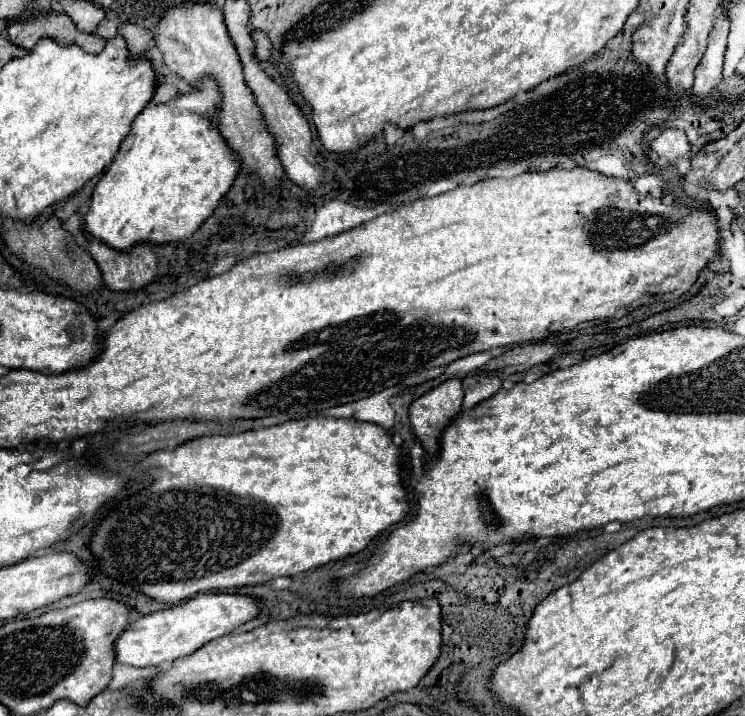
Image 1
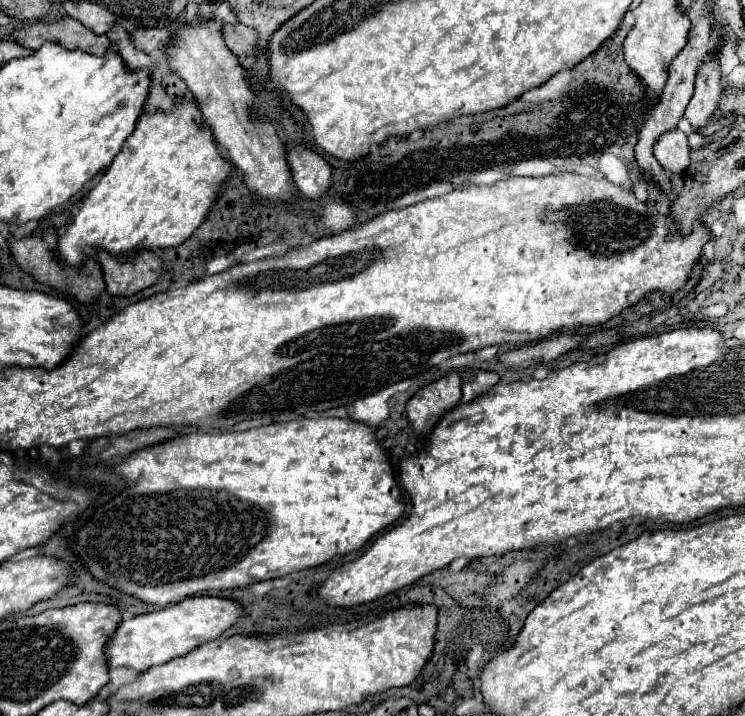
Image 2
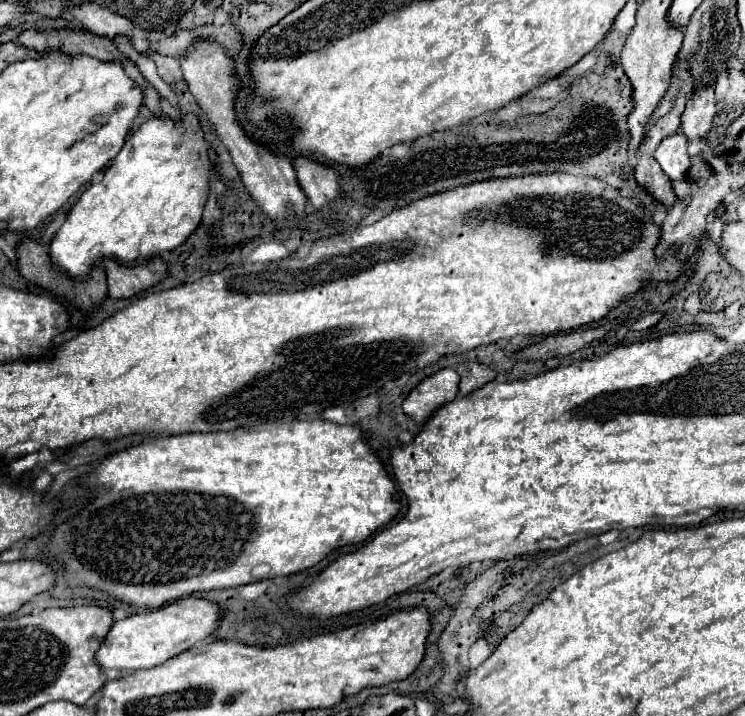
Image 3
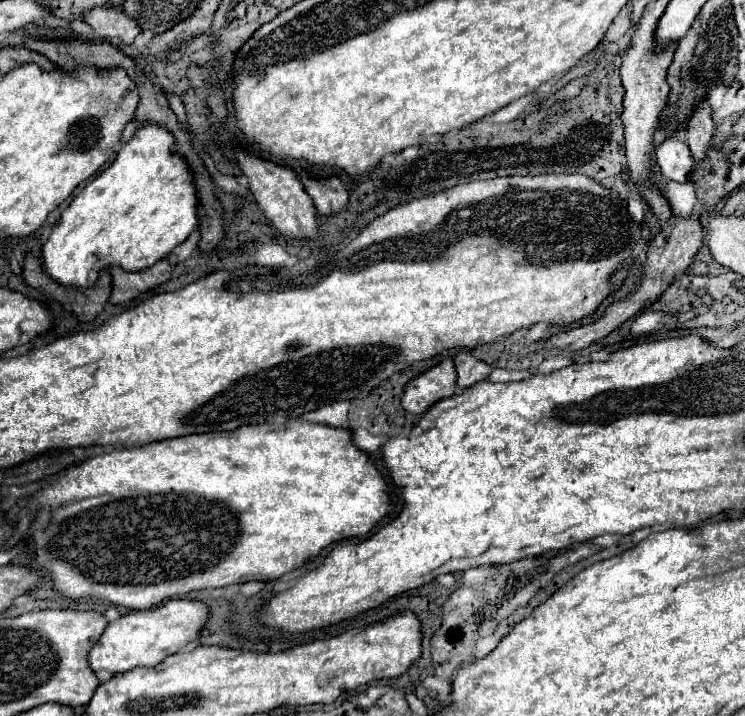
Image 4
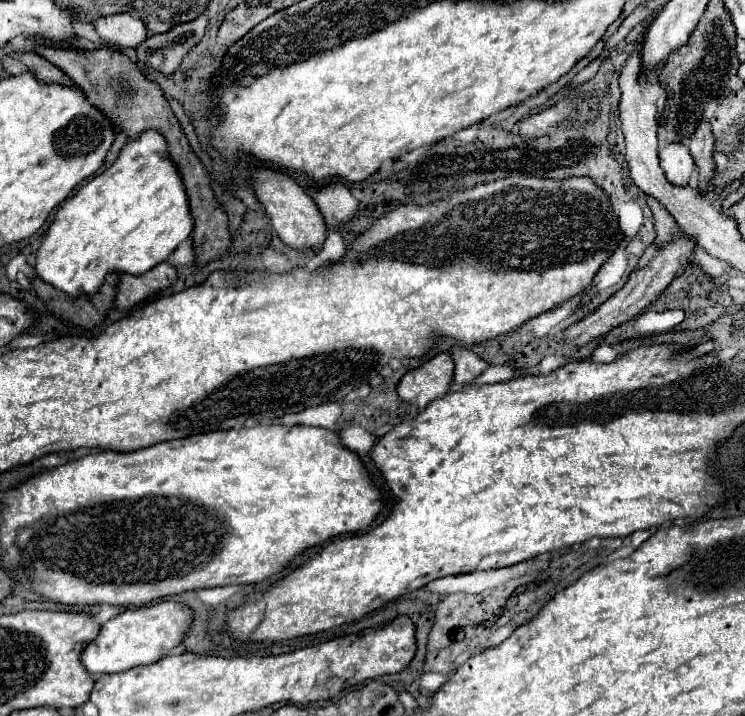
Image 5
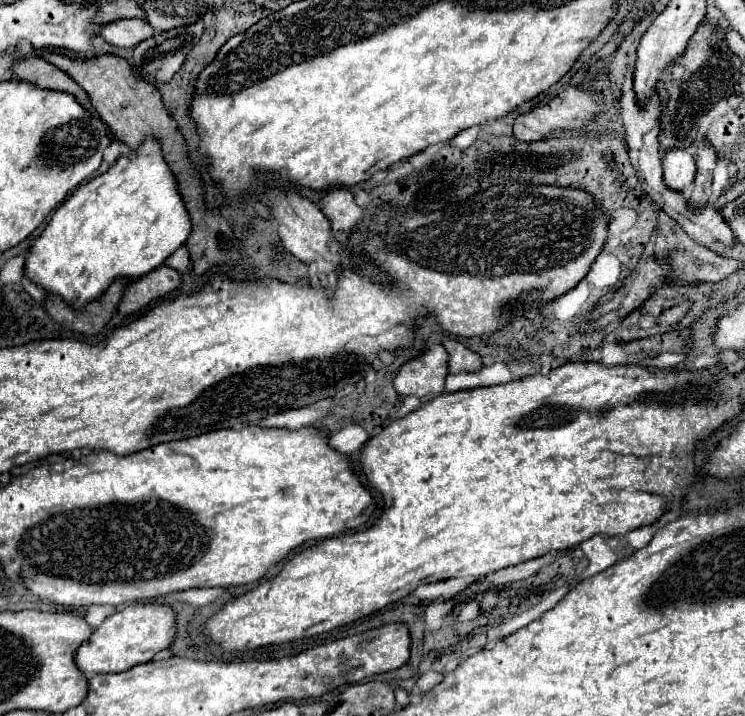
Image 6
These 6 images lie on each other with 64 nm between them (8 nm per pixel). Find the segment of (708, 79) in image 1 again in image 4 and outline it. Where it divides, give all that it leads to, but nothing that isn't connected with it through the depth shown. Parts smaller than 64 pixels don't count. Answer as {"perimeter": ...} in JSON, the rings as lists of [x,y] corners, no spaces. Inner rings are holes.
{"perimeter":[[[704,102],[704,106],[700,106],[696,114],[692,114],[692,122],[688,122],[688,130],[686,130],[688,146],[696,162],[706,160],[708,148],[712,144],[712,134],[714,134],[714,122],[710,114],[710,106]]]}

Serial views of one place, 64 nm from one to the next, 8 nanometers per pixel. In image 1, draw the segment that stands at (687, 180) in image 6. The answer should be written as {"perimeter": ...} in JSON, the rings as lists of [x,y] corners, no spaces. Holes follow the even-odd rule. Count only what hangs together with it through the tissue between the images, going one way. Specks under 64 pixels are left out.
{"perimeter":[[[666,128],[660,134],[656,134],[656,138],[652,140],[650,146],[660,158],[664,158],[668,164],[676,164],[682,158],[690,156],[690,144],[688,138],[682,130],[676,128]]]}

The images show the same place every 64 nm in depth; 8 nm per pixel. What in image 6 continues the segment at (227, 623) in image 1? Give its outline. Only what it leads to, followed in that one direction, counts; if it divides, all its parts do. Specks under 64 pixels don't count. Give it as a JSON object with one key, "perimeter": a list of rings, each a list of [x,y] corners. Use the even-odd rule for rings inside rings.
{"perimeter":[[[128,604],[124,610],[114,612],[98,628],[92,630],[92,636],[76,650],[74,662],[84,676],[94,676],[100,672],[124,672],[136,664],[152,660],[160,650],[166,650],[174,640],[174,622],[176,614],[170,606]]]}

